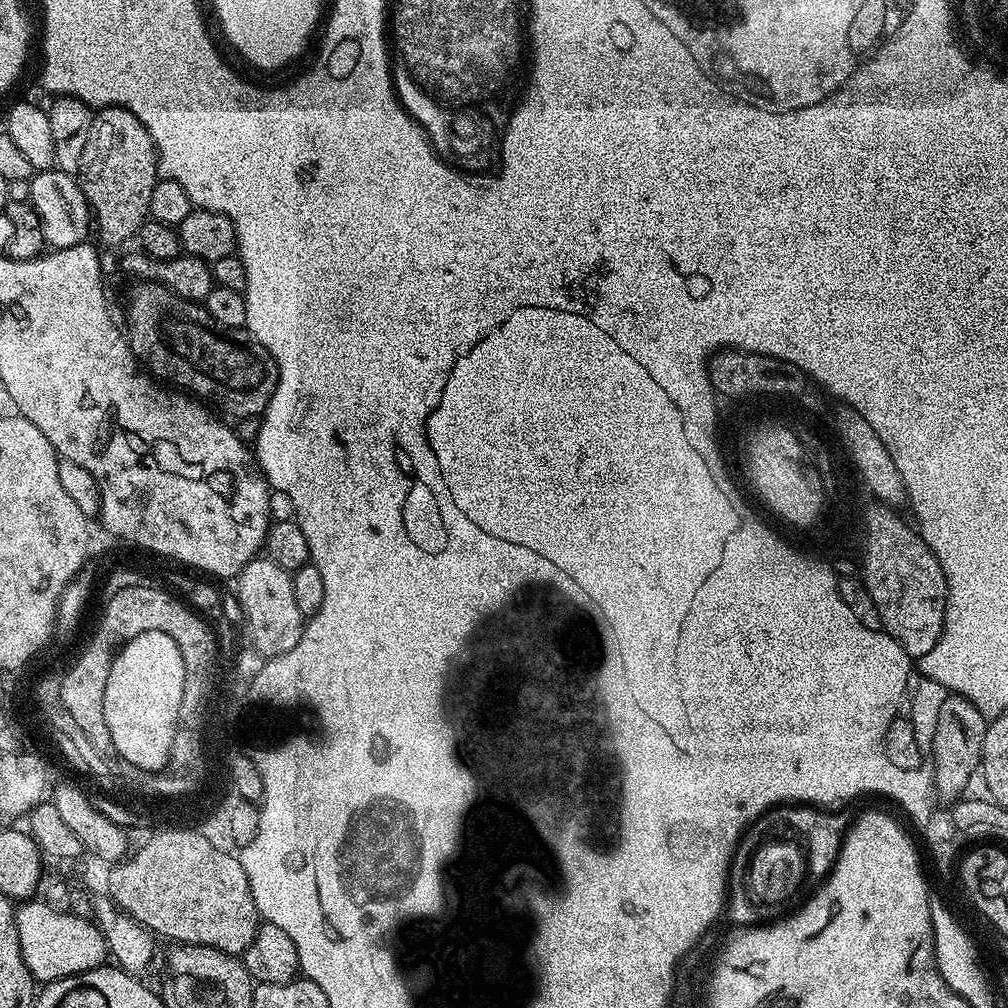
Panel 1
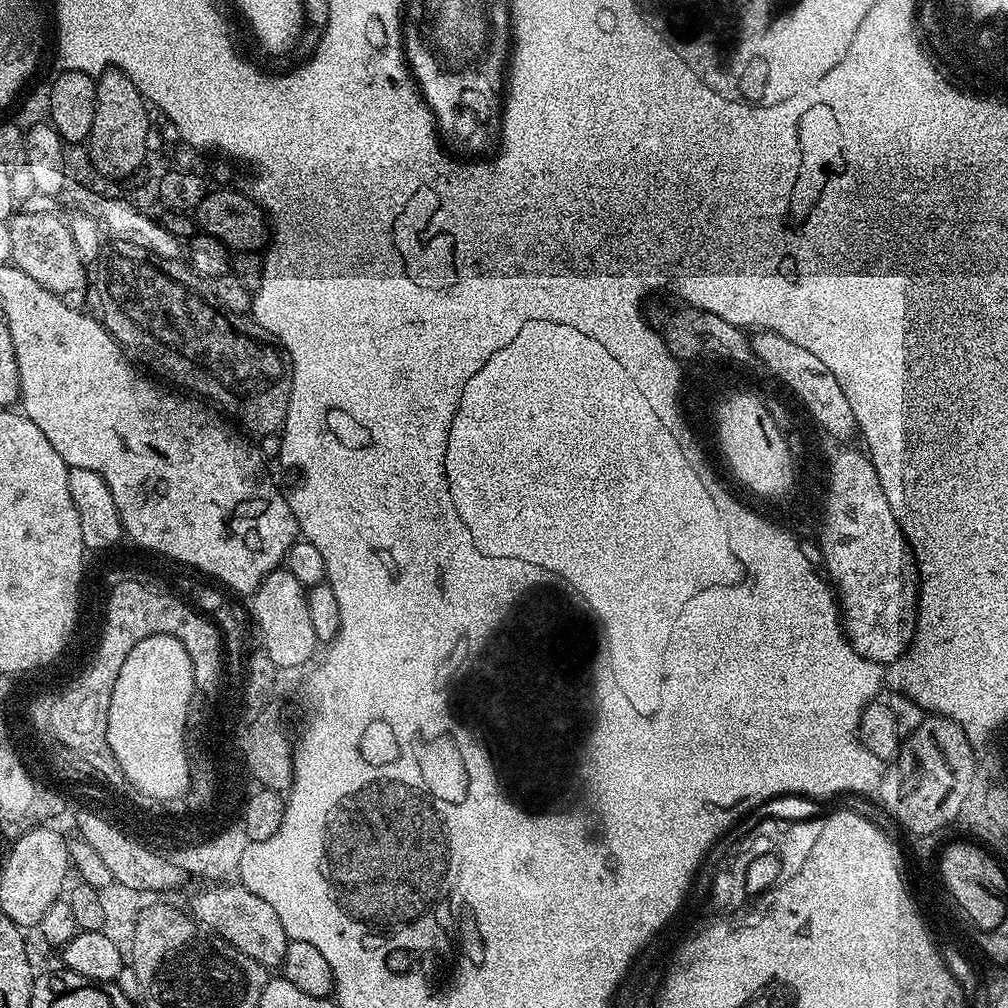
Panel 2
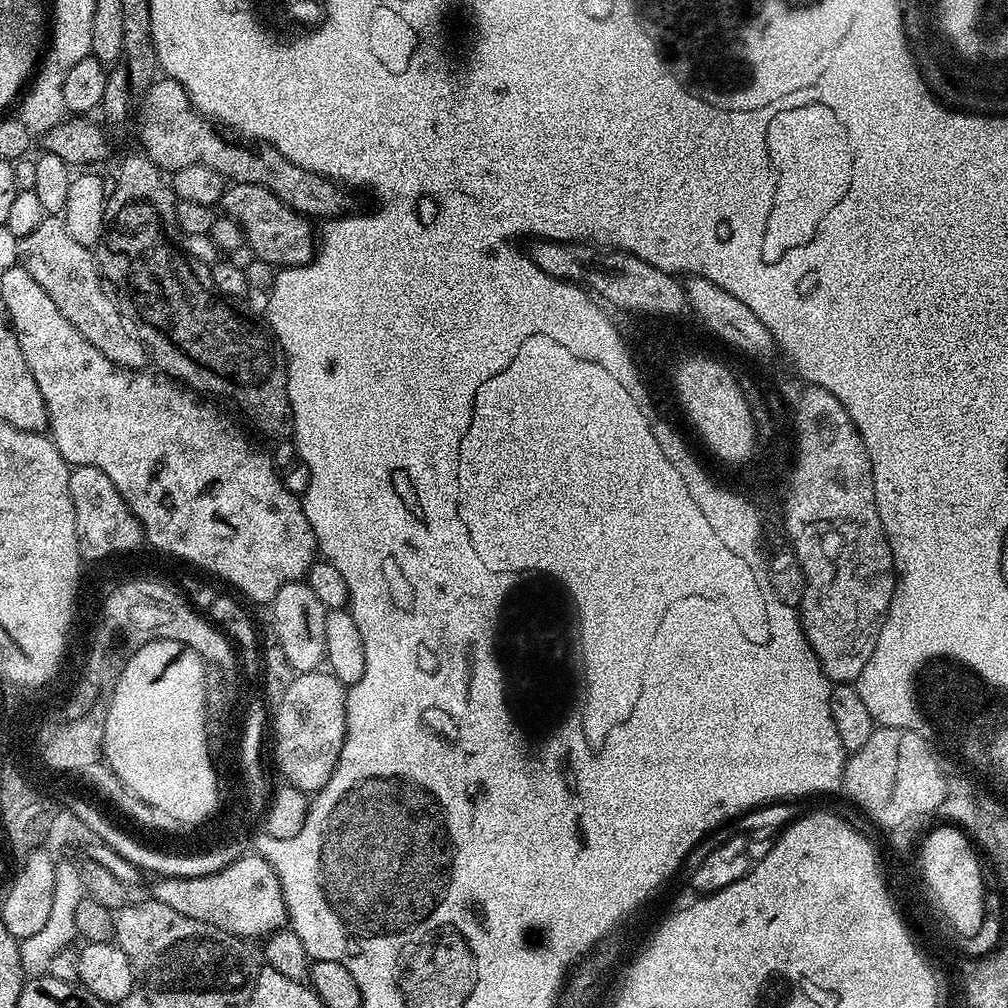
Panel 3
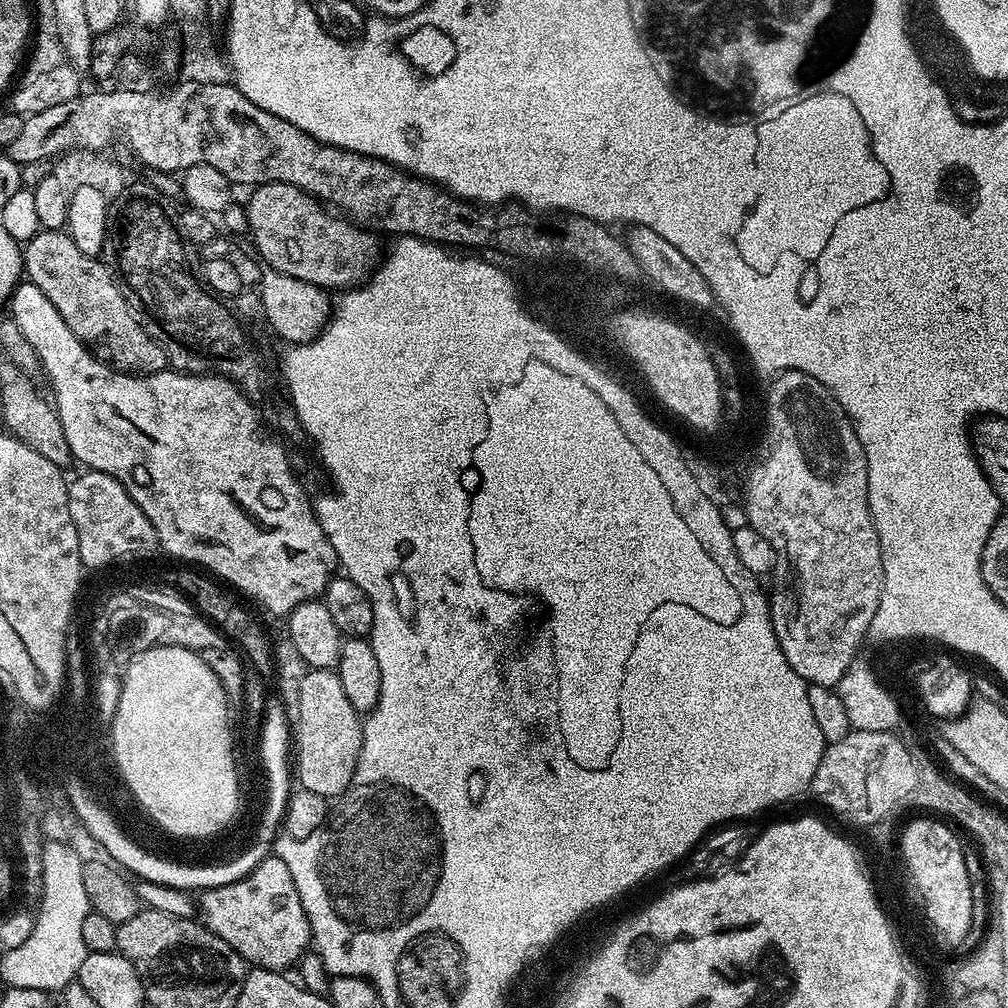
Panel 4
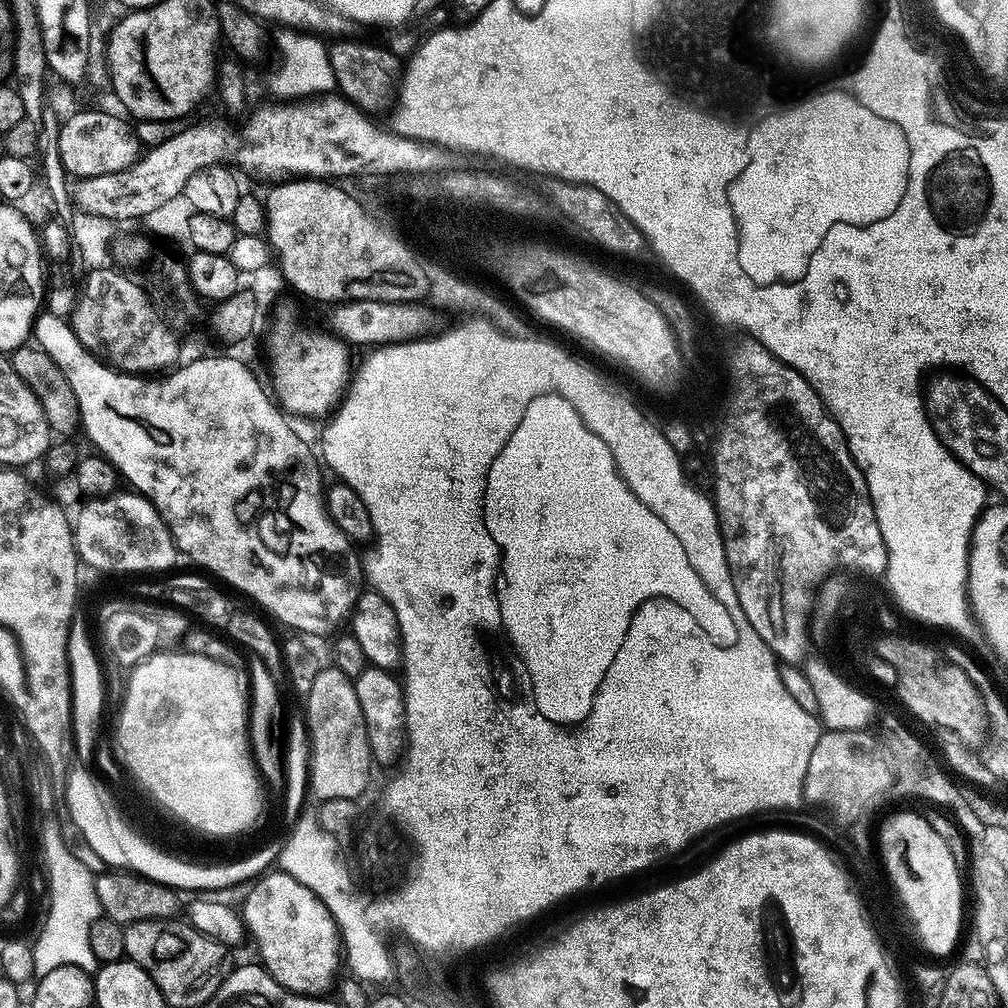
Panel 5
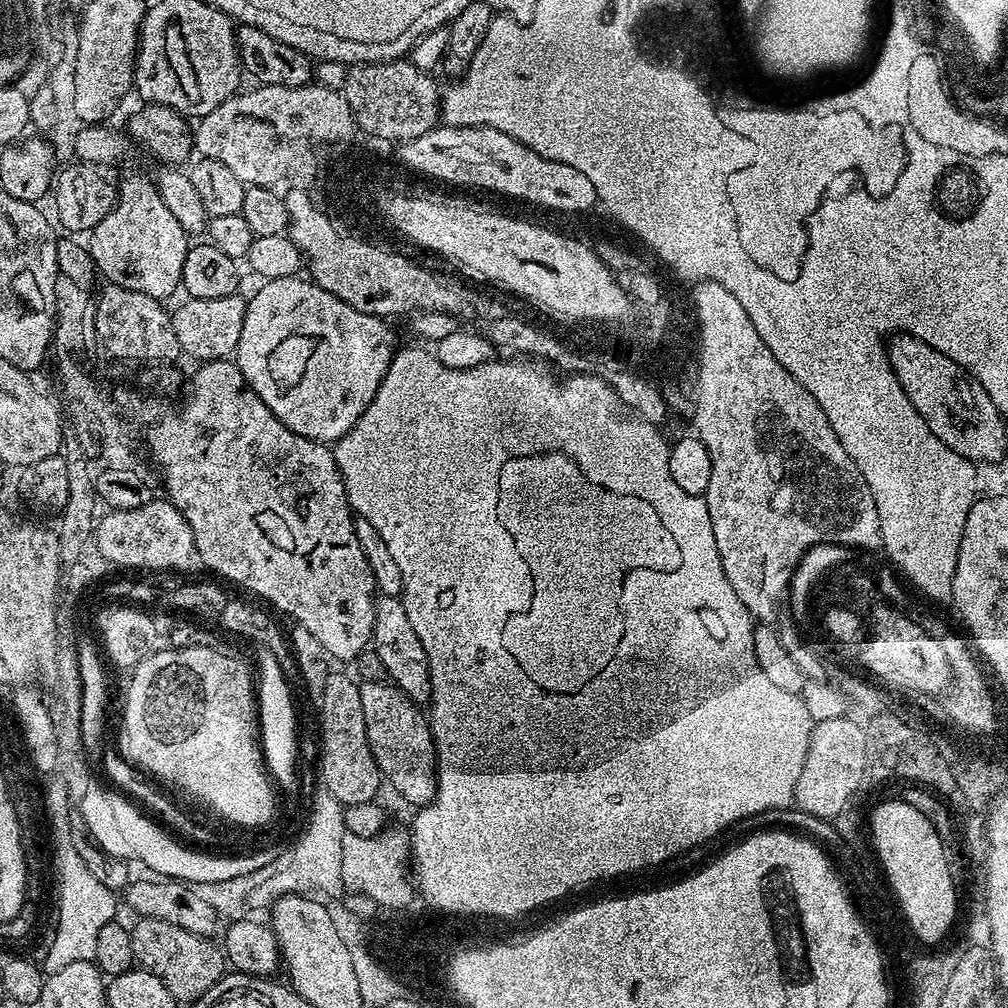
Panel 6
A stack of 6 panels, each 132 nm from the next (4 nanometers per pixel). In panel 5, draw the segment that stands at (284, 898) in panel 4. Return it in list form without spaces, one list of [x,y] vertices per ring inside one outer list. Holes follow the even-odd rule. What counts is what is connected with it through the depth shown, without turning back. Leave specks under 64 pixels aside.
[[[283,870],[265,871],[252,886],[242,896],[242,919],[247,935],[256,943],[259,963],[292,992],[327,993],[328,983],[337,979],[336,967],[342,964],[342,945],[324,903]]]

